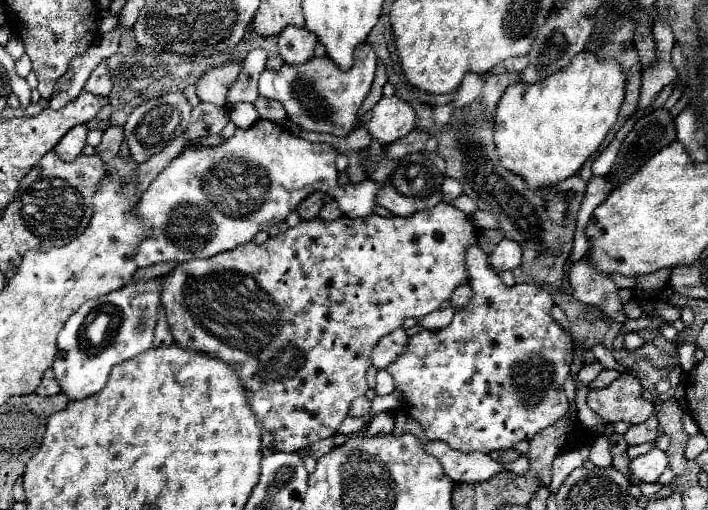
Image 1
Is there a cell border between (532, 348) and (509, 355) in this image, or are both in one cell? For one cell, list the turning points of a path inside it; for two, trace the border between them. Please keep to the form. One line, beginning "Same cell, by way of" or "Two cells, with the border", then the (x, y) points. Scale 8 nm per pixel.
Same cell, by way of (520, 347)

